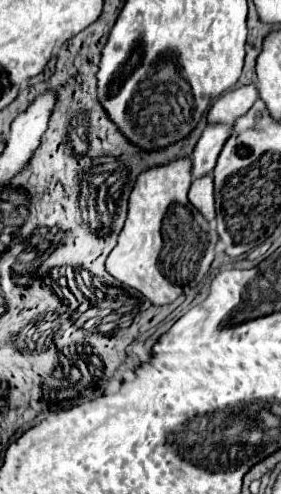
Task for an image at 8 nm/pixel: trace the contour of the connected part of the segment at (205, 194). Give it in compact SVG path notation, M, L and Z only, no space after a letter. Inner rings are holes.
M213 176L193 180L189 190L189 202L205 216L205 220L215 220L215 202L213 202Z

